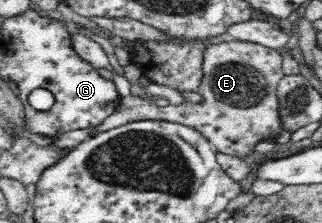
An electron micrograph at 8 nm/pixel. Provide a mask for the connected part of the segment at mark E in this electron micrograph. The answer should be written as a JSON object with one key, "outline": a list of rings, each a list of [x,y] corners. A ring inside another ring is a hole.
{"outline":[[[231,40],[219,44],[207,44],[204,45],[203,50],[201,50],[201,78],[199,78],[199,84],[197,84],[197,88],[195,88],[195,90],[199,92],[199,96],[201,96],[201,102],[190,102],[189,100],[185,99],[182,104],[169,104],[165,107],[159,107],[155,105],[154,102],[149,102],[141,97],[133,97],[132,95],[129,95],[128,97],[123,97],[120,99],[120,103],[116,106],[116,111],[112,115],[108,116],[99,126],[95,127],[96,131],[93,134],[95,134],[97,131],[109,130],[109,128],[117,128],[117,126],[121,126],[135,120],[168,120],[169,122],[177,122],[179,124],[189,125],[191,128],[197,129],[201,135],[209,139],[211,145],[213,145],[218,155],[223,154],[239,159],[247,158],[247,156],[253,156],[253,154],[255,154],[255,146],[257,146],[259,142],[268,142],[268,140],[269,143],[276,142],[277,136],[283,132],[283,129],[286,130],[280,117],[280,102],[278,96],[276,95],[277,85],[284,75],[284,70],[282,69],[282,54],[277,49],[267,48],[266,46],[261,46],[261,44],[254,42],[238,40]]]}

